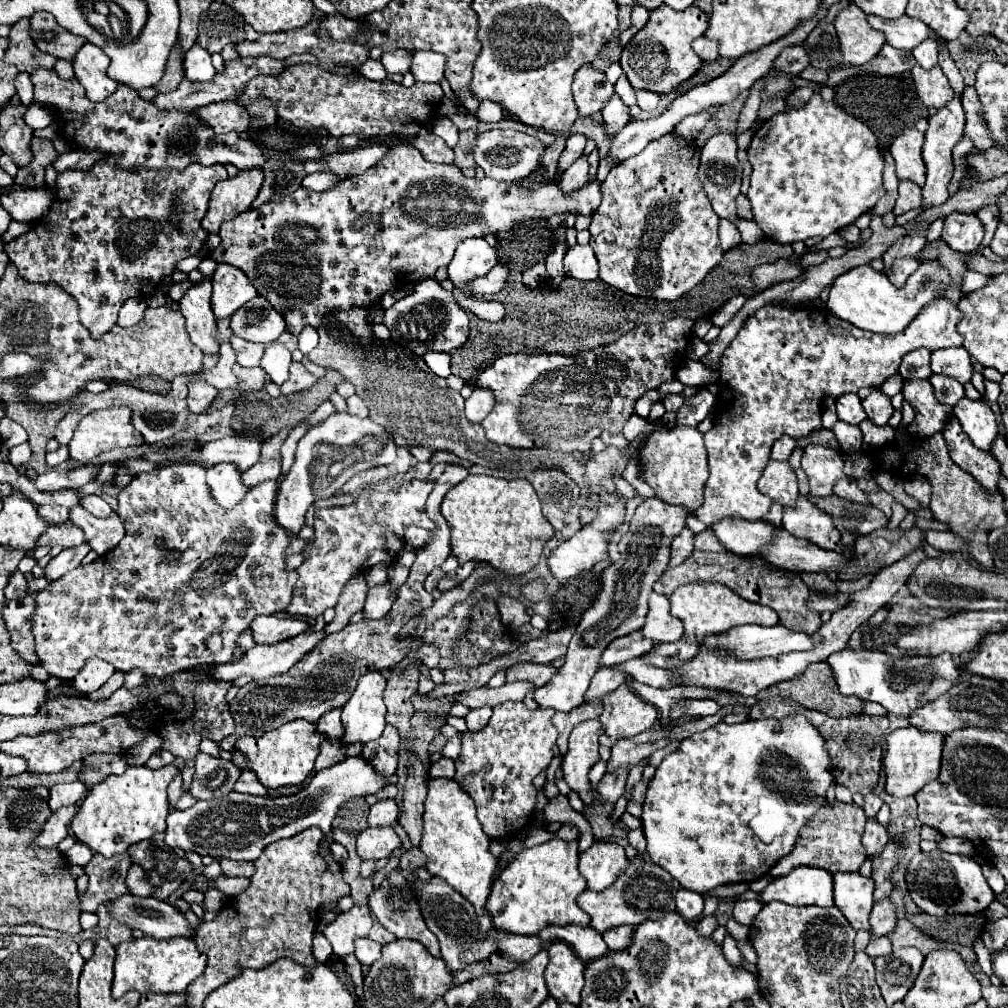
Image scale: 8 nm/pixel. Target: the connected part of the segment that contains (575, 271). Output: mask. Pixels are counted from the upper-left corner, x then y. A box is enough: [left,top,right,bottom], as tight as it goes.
[565,245,599,281]

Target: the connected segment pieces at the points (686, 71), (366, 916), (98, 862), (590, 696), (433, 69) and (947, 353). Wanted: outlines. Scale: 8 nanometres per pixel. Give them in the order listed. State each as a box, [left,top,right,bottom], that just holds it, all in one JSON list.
[[621,5,707,93],[319,905,371,957],[77,853,131,913],[585,667,627,701],[411,51,447,83],[931,347,975,383]]

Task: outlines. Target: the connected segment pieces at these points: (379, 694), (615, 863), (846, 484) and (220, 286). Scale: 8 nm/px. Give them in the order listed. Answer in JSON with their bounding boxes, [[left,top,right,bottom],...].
[[343,669,387,743],[579,841,627,891],[835,479,871,505],[211,265,257,319]]

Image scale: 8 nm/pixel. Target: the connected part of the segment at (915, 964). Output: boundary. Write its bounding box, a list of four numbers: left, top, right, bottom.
[875,947,923,1007]

